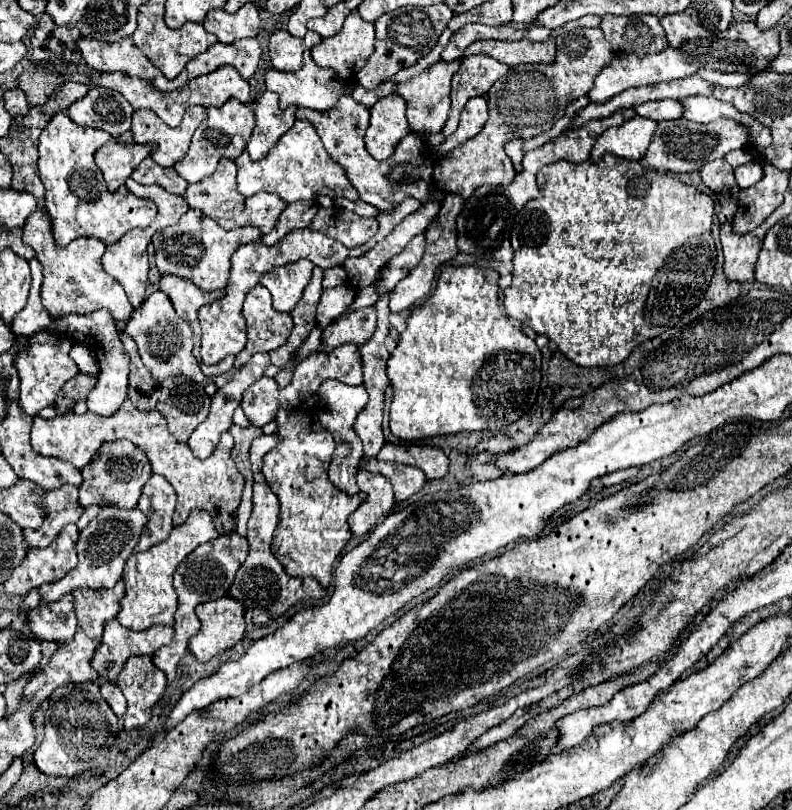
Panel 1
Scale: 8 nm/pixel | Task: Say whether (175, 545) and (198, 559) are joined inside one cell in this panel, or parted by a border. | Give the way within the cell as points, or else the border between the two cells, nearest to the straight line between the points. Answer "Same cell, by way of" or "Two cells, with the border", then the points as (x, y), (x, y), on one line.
Two cells, with the border (173, 627), (174, 615), (178, 608), (178, 596), (173, 588), (176, 569), (195, 548), (215, 540), (220, 535)

